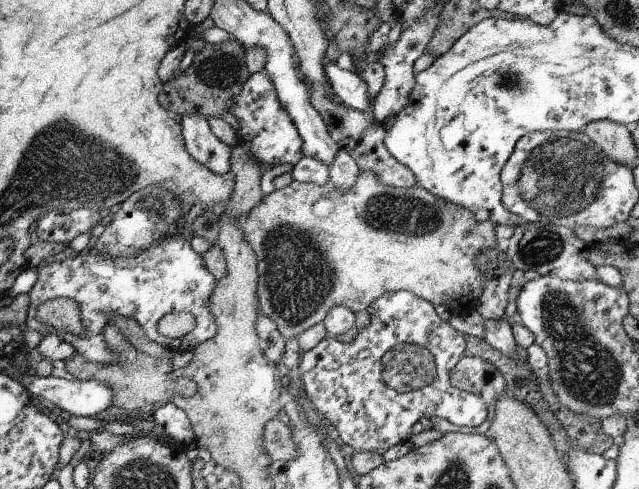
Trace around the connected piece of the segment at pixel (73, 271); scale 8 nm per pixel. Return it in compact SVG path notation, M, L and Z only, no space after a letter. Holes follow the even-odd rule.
M172 233L165 235L165 239L156 243L155 247L150 247L149 251L137 253L135 256L128 256L127 258L103 257L101 253L96 255L87 253L87 255L67 257L64 260L51 258L45 266L40 263L39 271L37 271L39 279L37 279L35 285L28 293L30 304L26 317L27 330L35 329L44 337L47 331L33 312L42 303L49 302L55 298L67 297L67 299L73 299L73 301L77 301L81 305L80 311L83 311L83 315L93 311L93 305L95 305L95 311L103 313L103 315L113 317L117 313L134 319L143 328L144 334L151 341L155 341L155 343L159 343L163 347L171 348L176 353L194 350L199 344L213 338L217 333L216 322L212 320L212 316L209 314L210 298L213 297L217 281L209 269L205 267L202 257L203 254L196 253L191 248L190 237ZM175 311L189 311L194 314L195 329L189 331L183 337L168 338L157 331L157 323L163 316Z

